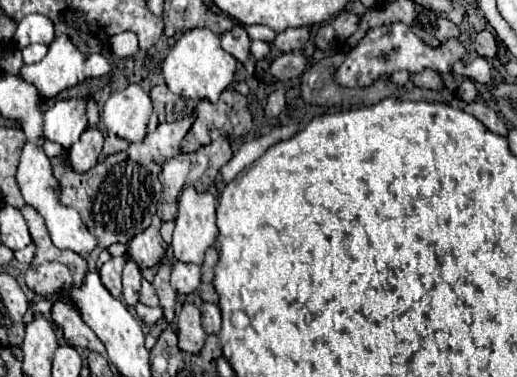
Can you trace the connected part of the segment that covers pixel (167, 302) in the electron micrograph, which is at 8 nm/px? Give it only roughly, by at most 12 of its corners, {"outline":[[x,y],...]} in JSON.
{"outline":[[162,262],[152,282],[164,318],[172,322],[176,292],[170,286],[172,264]]}

